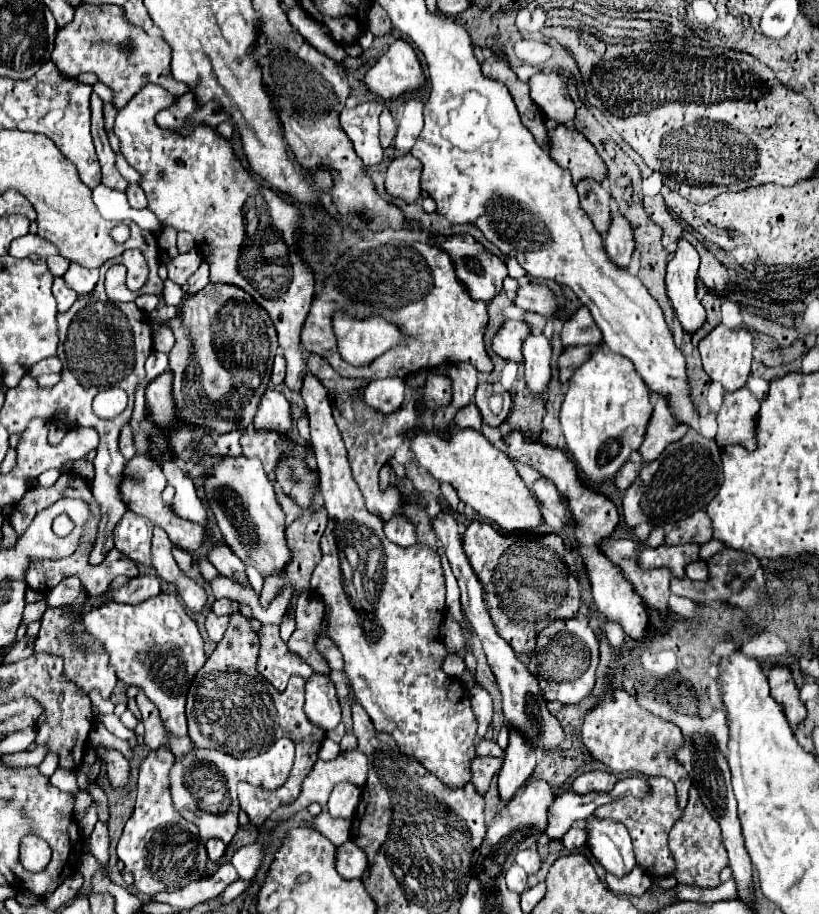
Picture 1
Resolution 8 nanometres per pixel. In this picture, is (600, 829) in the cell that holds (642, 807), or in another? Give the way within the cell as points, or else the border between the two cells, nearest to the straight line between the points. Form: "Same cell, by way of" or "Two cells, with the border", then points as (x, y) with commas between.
Two cells, with the border (593, 815), (595, 819), (612, 819), (613, 821), (621, 822), (628, 829), (628, 832), (630, 833), (630, 838), (632, 839), (637, 865)

